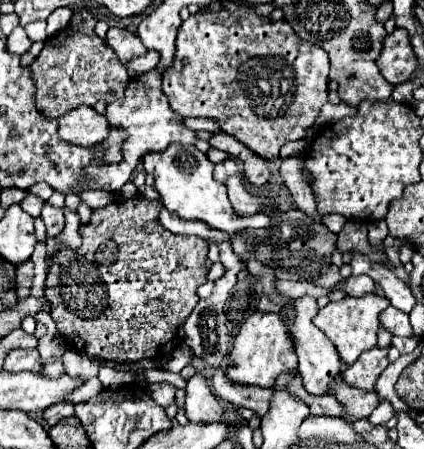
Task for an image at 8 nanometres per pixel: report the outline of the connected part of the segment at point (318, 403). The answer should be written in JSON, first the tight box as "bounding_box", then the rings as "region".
{"bounding_box":[292,378,346,418],"region":[[[296,378],[296,382],[292,384],[292,392],[294,392],[298,398],[302,398],[302,400],[310,406],[312,414],[322,414],[322,416],[340,416],[340,418],[346,416],[346,414],[342,414],[342,412],[346,412],[346,410],[344,410],[344,406],[336,400],[336,396],[332,396],[332,394],[312,396],[312,394],[308,394],[308,392],[304,390],[300,378]]]}

